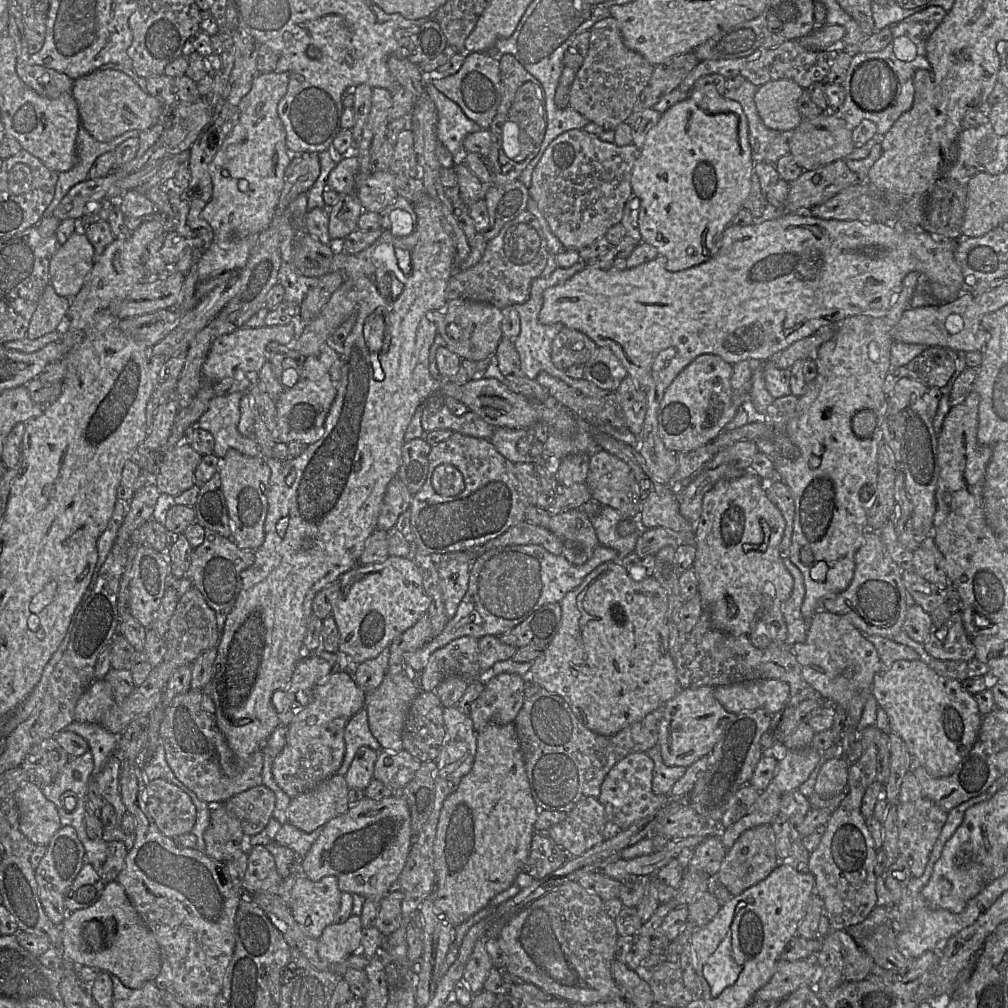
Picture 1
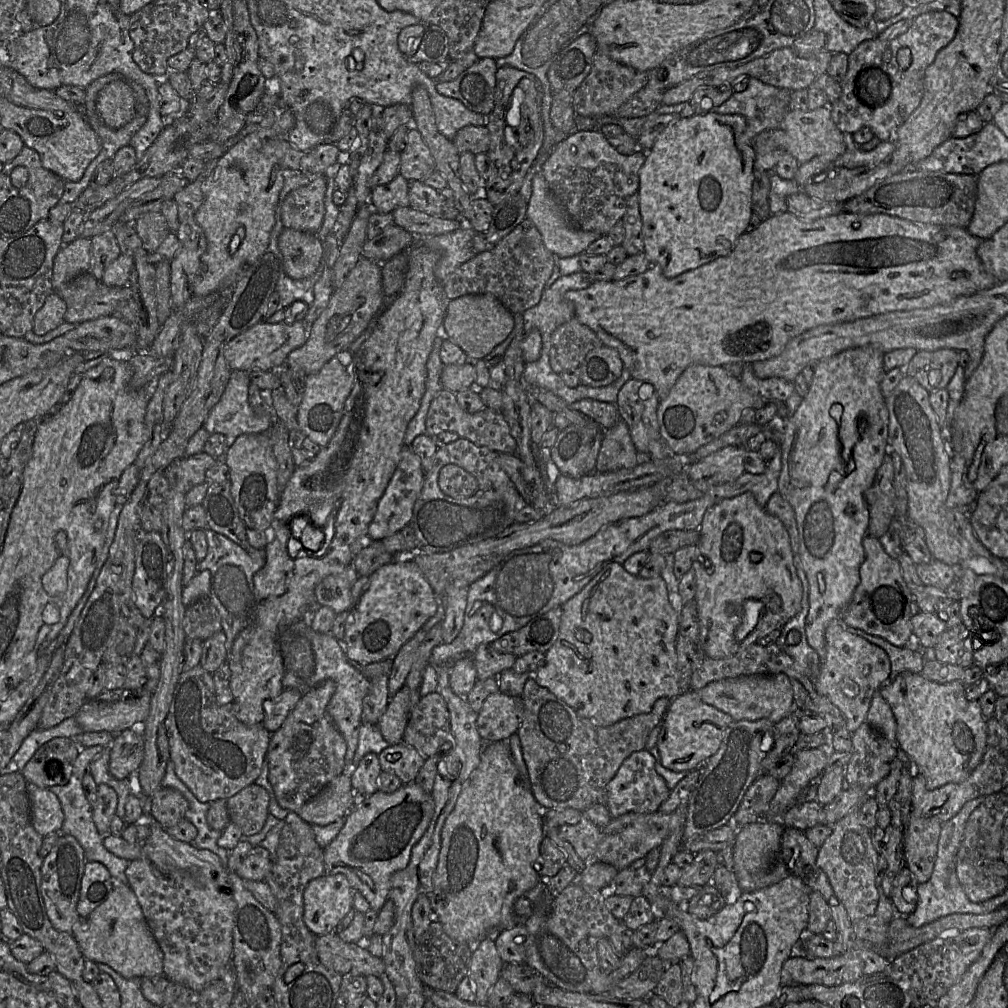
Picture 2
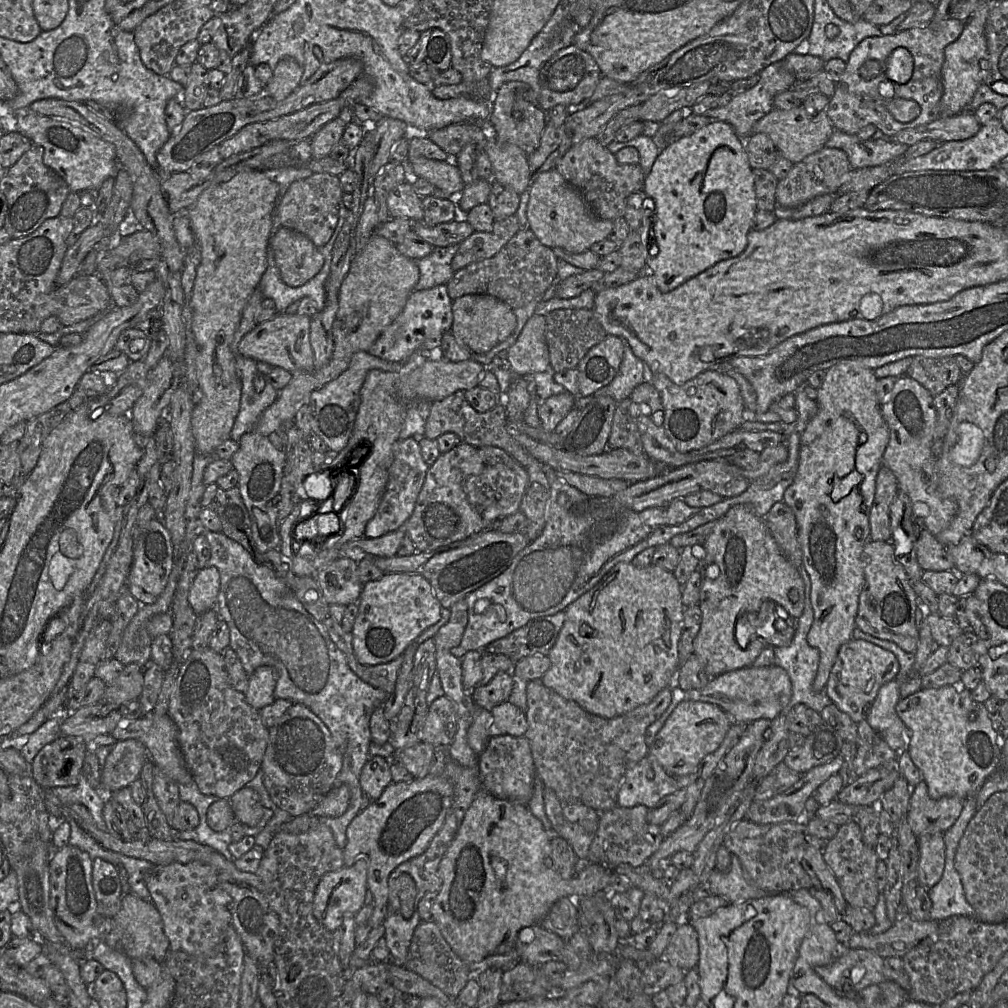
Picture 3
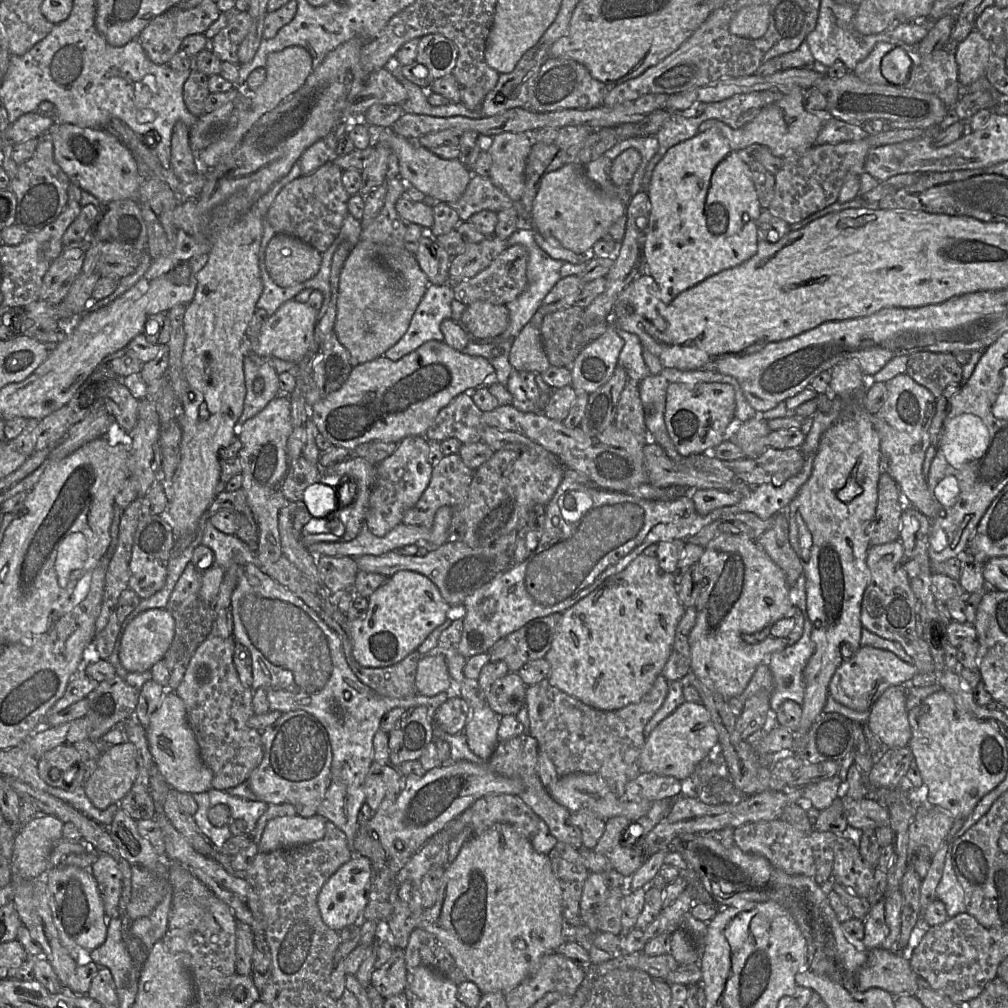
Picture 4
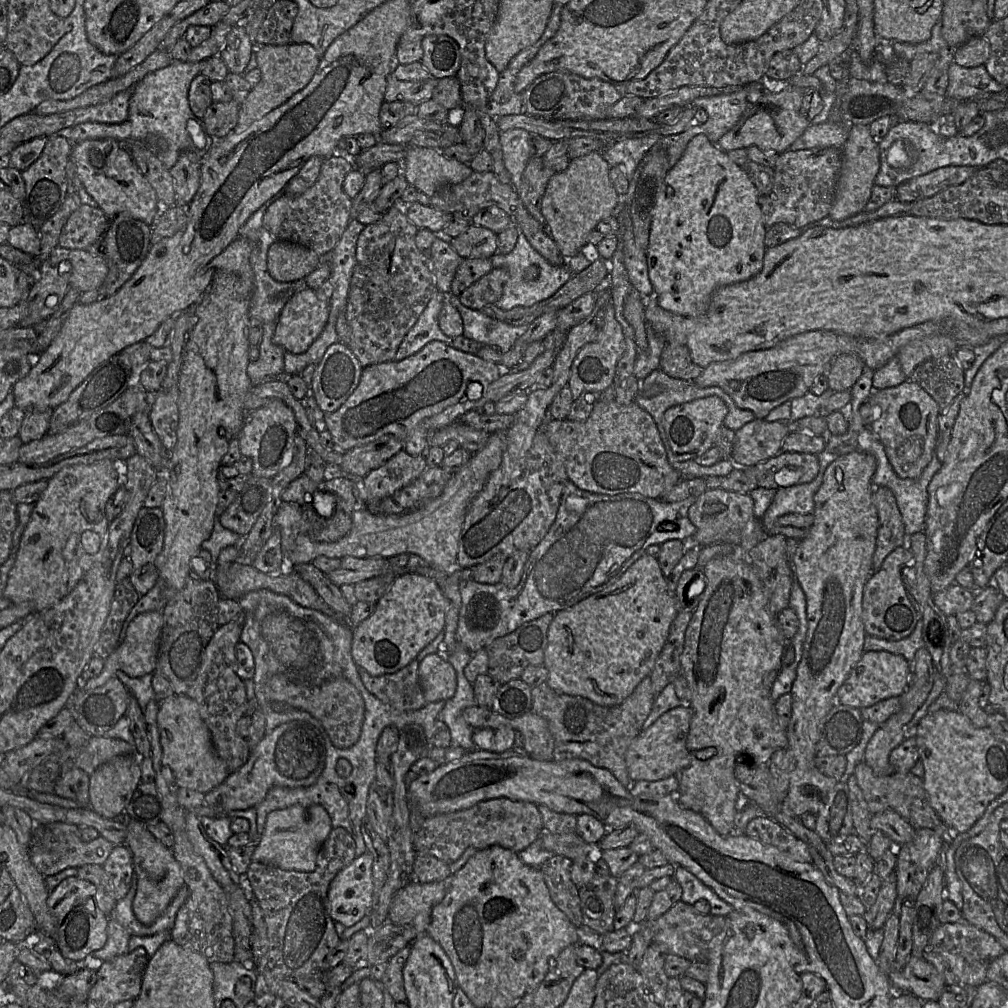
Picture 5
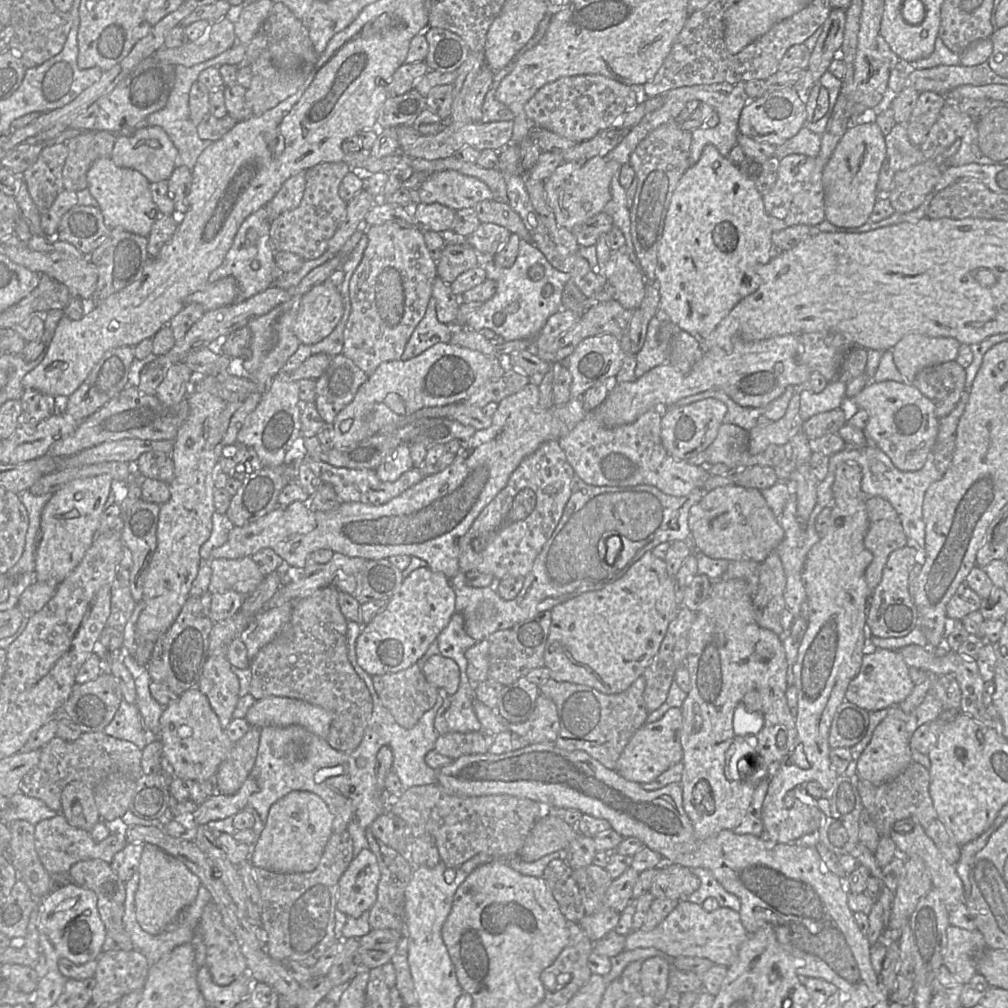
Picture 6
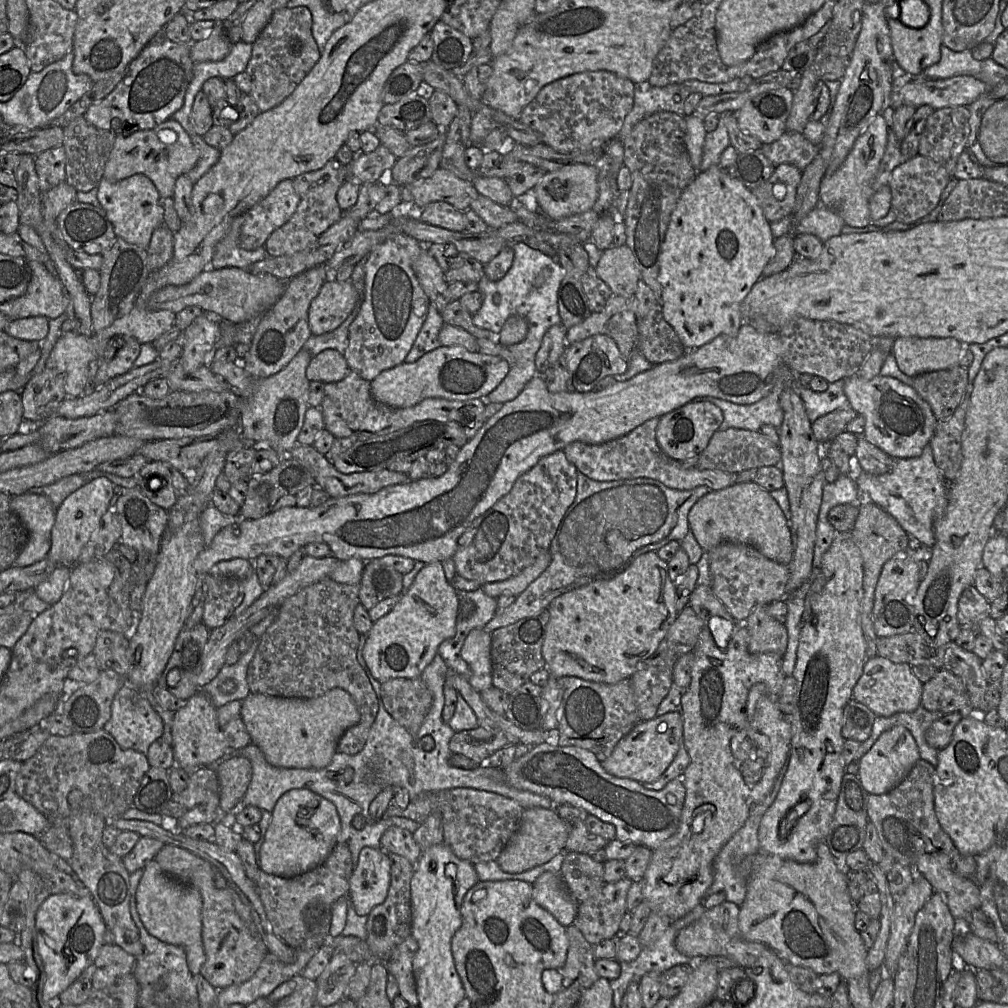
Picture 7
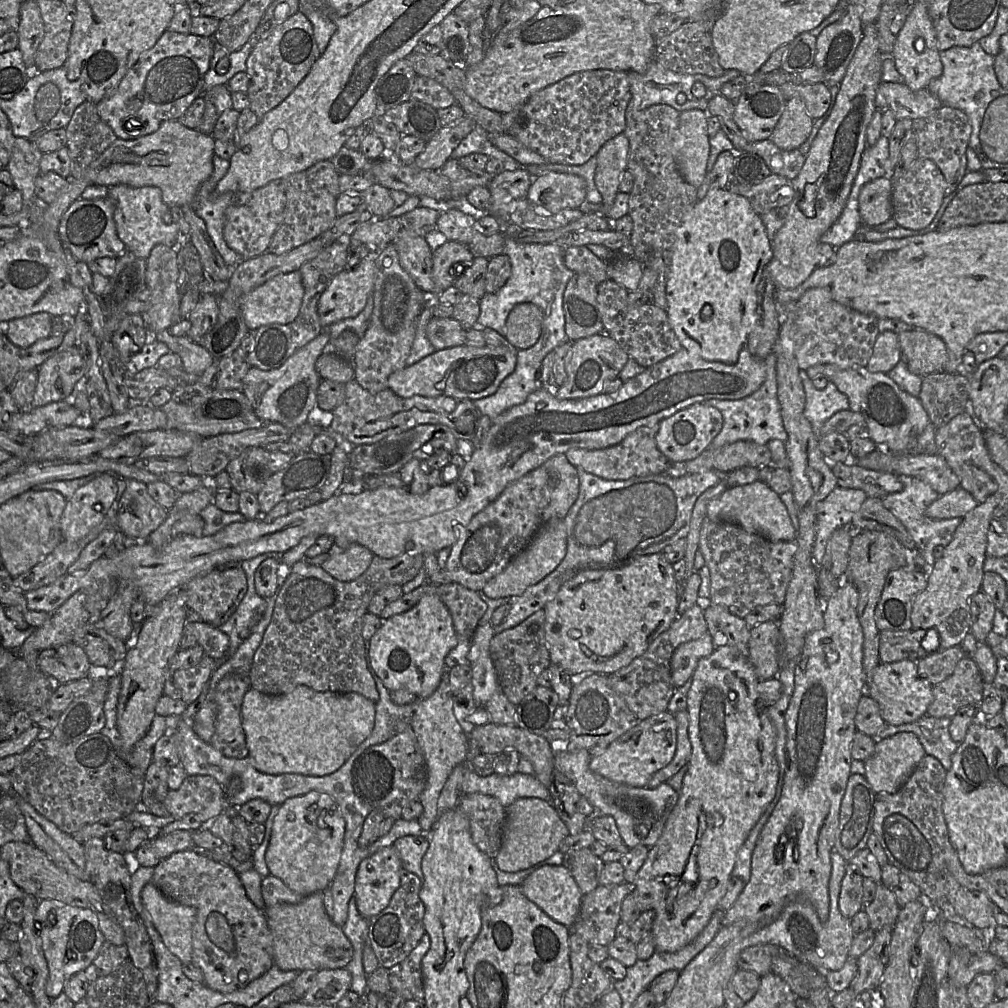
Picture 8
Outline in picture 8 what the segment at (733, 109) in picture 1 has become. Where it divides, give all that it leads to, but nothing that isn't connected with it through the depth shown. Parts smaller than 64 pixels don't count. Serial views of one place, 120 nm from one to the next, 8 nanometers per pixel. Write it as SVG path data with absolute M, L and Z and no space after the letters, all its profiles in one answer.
M711 189L707 195L699 200L694 207L684 216L674 244L672 262L666 284L667 316L682 347L688 352L708 361L719 361L726 364L735 364L740 350L747 346L748 335L757 322L757 287L761 280L764 268L773 257L771 241L761 217L753 210L749 200L741 195L734 194L728 189Z

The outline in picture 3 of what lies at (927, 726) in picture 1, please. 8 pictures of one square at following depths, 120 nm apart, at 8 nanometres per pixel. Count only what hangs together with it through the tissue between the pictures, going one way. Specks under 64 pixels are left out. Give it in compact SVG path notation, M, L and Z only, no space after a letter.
M961 685L922 688L908 697L901 698L896 705L896 712L907 728L905 750L927 784L929 797L976 797L985 781L998 768L1001 758L1002 737L997 727L996 716L992 716L983 703L974 701L971 691Z

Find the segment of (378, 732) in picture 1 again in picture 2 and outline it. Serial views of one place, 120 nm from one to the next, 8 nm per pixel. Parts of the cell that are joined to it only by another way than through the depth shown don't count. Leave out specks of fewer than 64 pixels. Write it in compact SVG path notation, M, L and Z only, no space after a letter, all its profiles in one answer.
M404 685L390 698L386 711L377 723L377 727L390 746L402 742L403 734L410 715L410 691Z

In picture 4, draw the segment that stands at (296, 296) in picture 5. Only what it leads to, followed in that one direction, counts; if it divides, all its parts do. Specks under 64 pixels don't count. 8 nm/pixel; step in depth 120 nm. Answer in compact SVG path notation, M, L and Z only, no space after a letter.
M291 299L283 303L261 328L259 335L249 341L249 349L263 358L276 357L299 364L314 341L317 310L307 303Z

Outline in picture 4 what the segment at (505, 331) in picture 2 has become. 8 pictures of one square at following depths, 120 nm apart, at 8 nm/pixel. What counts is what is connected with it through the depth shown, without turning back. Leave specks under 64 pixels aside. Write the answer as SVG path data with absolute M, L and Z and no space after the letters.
M475 301L466 306L460 325L474 338L483 340L502 334L509 322L510 314L506 305Z

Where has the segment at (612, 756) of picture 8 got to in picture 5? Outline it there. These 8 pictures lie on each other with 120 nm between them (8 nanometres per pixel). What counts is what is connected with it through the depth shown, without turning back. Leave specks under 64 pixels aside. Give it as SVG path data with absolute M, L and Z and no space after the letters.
M688 704L675 707L662 714L650 727L642 729L630 743L625 761L630 779L633 782L646 780L658 781L678 775L689 764L689 753L686 747L692 710Z

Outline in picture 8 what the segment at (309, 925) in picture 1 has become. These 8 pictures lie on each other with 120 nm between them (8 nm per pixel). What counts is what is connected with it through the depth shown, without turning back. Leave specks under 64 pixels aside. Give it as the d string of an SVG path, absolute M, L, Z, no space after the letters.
M387 846L363 859L358 867L354 895L359 913L370 919L384 910L400 885L402 863L397 851Z

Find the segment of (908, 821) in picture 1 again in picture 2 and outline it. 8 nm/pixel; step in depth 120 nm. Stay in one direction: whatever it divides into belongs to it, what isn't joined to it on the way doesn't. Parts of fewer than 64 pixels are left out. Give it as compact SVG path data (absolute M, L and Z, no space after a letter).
M912 808L903 834L903 854L918 883L927 882L932 875L942 825L936 819L917 815Z

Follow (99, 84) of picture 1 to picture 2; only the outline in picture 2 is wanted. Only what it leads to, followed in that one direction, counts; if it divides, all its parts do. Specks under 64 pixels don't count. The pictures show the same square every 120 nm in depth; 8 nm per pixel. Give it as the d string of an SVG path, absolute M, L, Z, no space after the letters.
M123 80L104 86L96 99L97 113L106 126L118 129L136 115L136 101L132 88Z

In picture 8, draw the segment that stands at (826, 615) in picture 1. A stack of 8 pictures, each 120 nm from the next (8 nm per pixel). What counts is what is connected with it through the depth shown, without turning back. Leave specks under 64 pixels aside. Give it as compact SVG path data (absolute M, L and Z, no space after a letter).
M902 660L880 663L874 670L871 683L866 685L865 694L878 703L881 716L887 724L908 724L927 715L927 709L933 700L933 685L919 676L916 662Z

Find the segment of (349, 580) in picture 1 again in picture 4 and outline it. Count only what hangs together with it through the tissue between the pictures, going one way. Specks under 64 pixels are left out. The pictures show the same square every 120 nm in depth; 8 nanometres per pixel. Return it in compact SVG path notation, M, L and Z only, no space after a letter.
M409 570L388 577L367 599L366 614L349 621L349 626L353 656L359 664L370 668L394 665L416 651L427 636L445 622L451 607L428 577Z

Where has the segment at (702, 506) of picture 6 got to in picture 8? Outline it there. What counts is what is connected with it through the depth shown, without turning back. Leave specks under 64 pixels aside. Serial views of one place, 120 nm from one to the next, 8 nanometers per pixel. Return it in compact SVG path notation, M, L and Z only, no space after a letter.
M760 480L750 484L728 487L721 495L709 501L706 517L712 521L735 523L746 531L760 534L773 542L792 541L796 539L797 535L780 496Z

